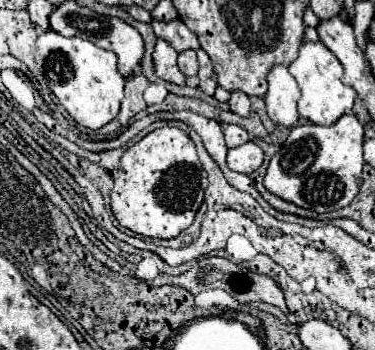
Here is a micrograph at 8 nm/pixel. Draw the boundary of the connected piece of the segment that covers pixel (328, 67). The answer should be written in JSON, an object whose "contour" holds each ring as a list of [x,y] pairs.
{"contour":[[[320,41],[302,43],[300,51],[298,51],[298,59],[292,61],[288,69],[290,69],[292,77],[298,81],[298,87],[302,91],[302,97],[298,101],[298,113],[302,117],[306,117],[308,121],[312,121],[316,125],[332,125],[332,123],[338,121],[338,117],[352,111],[356,91],[350,85],[344,85],[340,81],[342,73],[344,73],[342,63]]]}

